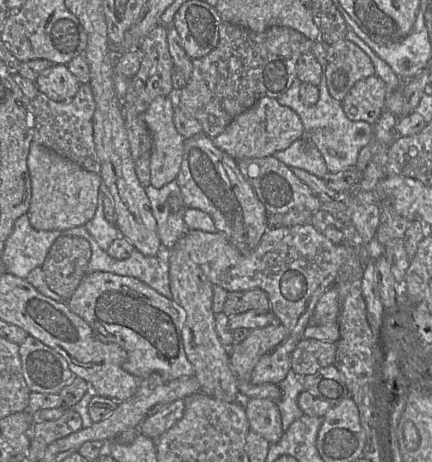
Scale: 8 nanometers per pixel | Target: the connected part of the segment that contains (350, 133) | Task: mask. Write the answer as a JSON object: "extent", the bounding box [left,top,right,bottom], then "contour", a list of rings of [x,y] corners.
{"extent":[277,71,373,173],"contour":[[[322,71],[322,77],[320,84],[318,86],[319,89],[319,99],[316,104],[307,106],[302,103],[299,97],[299,90],[300,90],[301,82],[296,77],[289,89],[282,94],[280,97],[277,98],[277,101],[280,105],[289,107],[293,111],[295,111],[298,116],[300,117],[307,139],[313,143],[320,151],[322,158],[325,161],[325,164],[327,166],[327,170],[331,173],[337,173],[342,170],[345,170],[349,167],[355,166],[358,155],[360,150],[366,146],[373,137],[373,126],[370,123],[367,123],[365,121],[353,121],[350,120],[344,113],[342,102],[339,102],[335,100],[329,93],[328,87],[326,84],[325,76],[323,76]]]}

